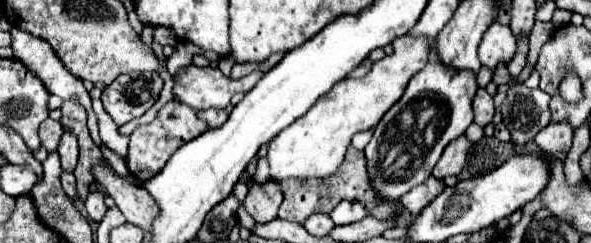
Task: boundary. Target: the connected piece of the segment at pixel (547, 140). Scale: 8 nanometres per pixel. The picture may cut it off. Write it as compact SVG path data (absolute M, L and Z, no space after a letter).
M550 123L536 135L536 143L540 145L540 149L544 149L544 153L560 161L568 157L572 139L574 139L574 131L570 125L564 125L564 123Z

